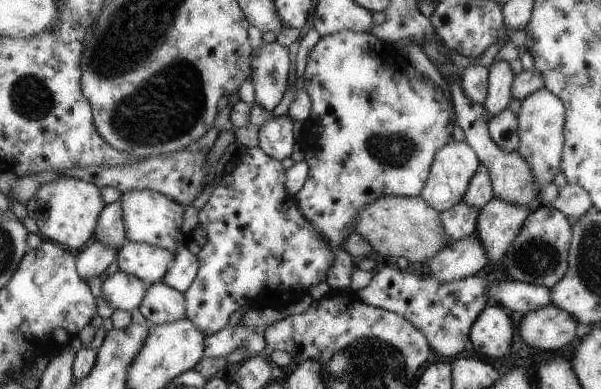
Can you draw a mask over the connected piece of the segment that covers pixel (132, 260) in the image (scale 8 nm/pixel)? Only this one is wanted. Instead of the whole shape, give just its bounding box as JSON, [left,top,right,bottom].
[117,242,176,285]

